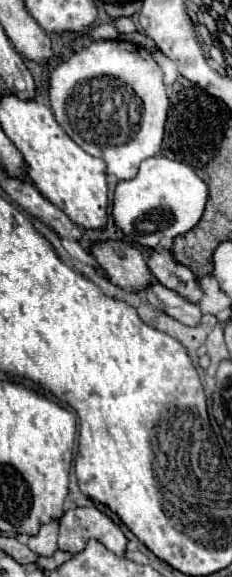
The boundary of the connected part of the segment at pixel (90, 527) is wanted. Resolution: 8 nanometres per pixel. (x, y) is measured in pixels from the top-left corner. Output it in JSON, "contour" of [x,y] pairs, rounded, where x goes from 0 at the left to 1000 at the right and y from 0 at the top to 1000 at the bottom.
{"contour":[[[328,879],[293,882],[259,899],[250,951],[345,958],[379,934],[422,934],[500,962],[534,962],[552,934],[526,917],[414,879]]]}

